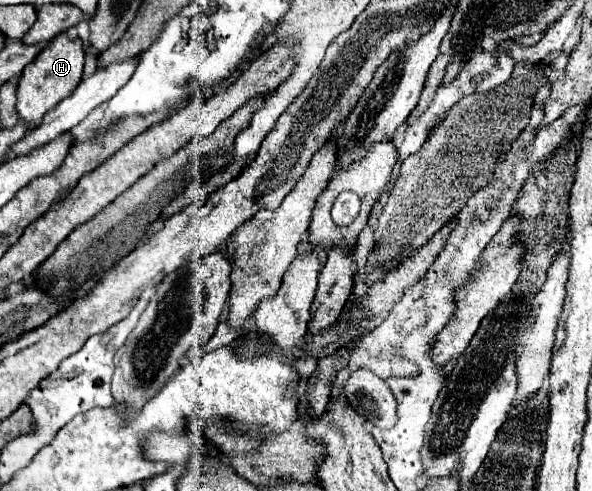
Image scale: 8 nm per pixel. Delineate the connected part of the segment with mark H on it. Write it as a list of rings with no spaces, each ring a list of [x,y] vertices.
[[[63,32],[55,36],[39,54],[39,58],[35,58],[35,62],[23,70],[17,86],[17,112],[29,128],[39,126],[39,122],[43,122],[43,116],[49,110],[53,110],[55,104],[59,104],[61,100],[69,98],[69,94],[75,92],[75,88],[83,80],[83,64],[85,64],[83,44],[79,40],[69,40],[67,34]]]

